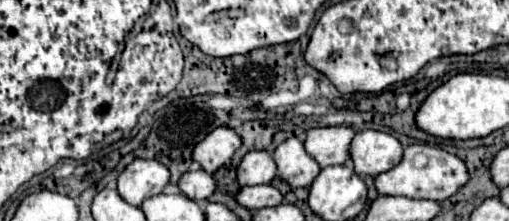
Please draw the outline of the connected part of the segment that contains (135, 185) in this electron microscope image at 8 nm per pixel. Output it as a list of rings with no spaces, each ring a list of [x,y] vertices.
[[[133,159],[117,177],[117,193],[129,205],[141,205],[145,199],[159,195],[169,183],[169,169],[159,161]]]

